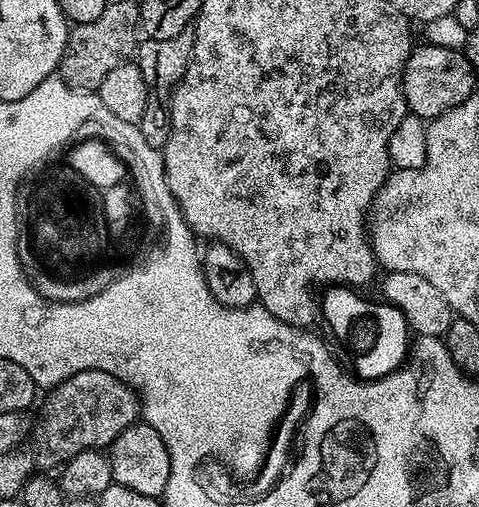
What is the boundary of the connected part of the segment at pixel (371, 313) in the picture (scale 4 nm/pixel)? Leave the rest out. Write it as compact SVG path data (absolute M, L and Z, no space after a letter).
M332 285L323 292L322 295L322 319L328 322L328 327L332 330L332 335L348 350L348 355L352 358L352 367L364 381L381 379L386 377L391 371L396 371L403 367L410 354L410 328L408 321L399 308L387 301L375 303L372 299L363 299L359 290L347 285Z

